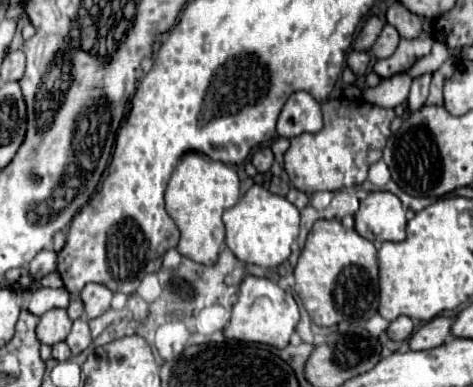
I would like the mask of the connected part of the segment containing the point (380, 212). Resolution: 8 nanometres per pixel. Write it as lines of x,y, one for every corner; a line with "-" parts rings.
387,191
369,193
355,213
355,231
365,239
369,239
369,233
373,233
377,243
403,241
405,225
407,219
401,201

